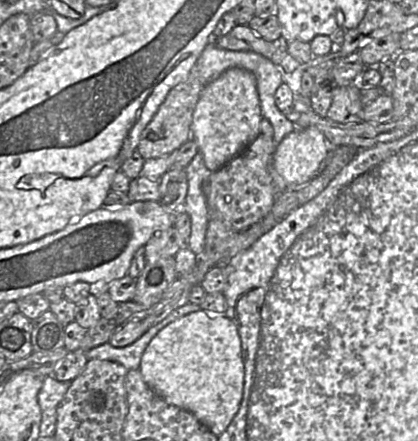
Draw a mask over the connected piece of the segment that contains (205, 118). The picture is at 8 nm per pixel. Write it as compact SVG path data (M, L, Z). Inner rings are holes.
M233 67L202 88L192 116L190 139L196 142L206 167L214 172L256 139L262 118L254 75L246 69Z

